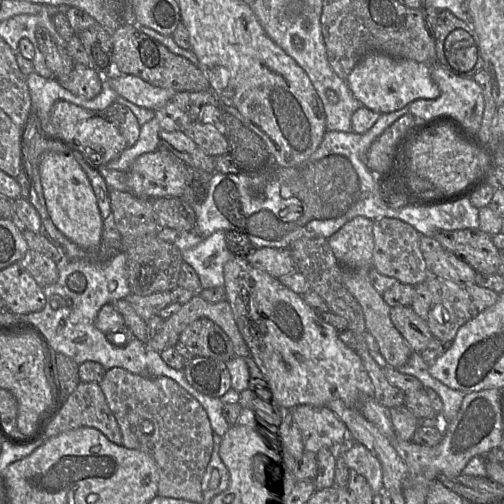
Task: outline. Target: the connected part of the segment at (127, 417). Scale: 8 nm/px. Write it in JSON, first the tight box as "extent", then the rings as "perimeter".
{"extent":[99,369,213,502],"perimeter":[[[126,369],[106,371],[99,383],[117,420],[122,446],[149,454],[158,472],[158,496],[202,502],[202,478],[213,451],[213,430],[203,407],[172,379],[144,378]]]}

